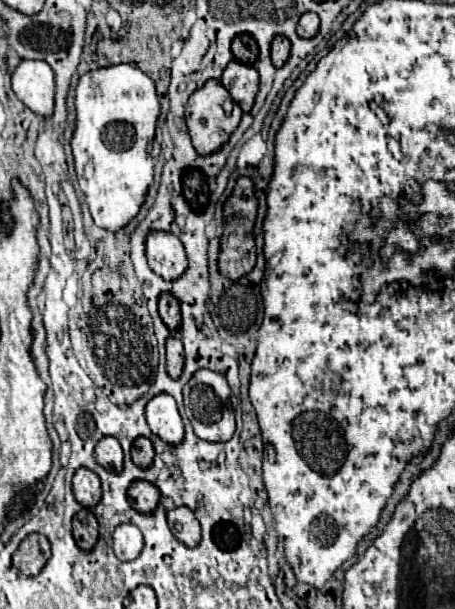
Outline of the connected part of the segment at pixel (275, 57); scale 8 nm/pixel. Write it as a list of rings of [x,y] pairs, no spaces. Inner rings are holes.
[[[277,35],[271,43],[271,61],[273,61],[273,65],[283,67],[289,59],[289,53],[291,53],[291,41],[287,37]]]

